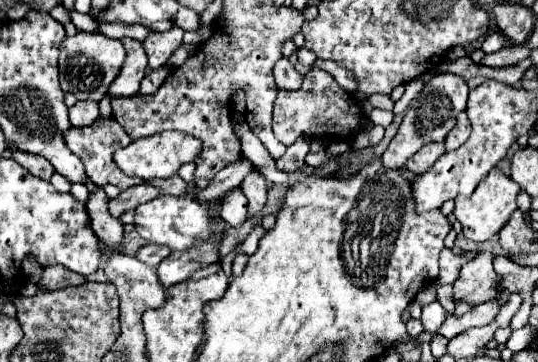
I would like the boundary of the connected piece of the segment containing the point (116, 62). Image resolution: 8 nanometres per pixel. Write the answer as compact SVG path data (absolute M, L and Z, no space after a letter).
M77 33L73 37L65 37L61 43L59 55L59 81L65 93L73 93L79 101L101 101L107 93L111 81L119 75L119 69L125 59L123 43L117 39L109 39L103 35Z

